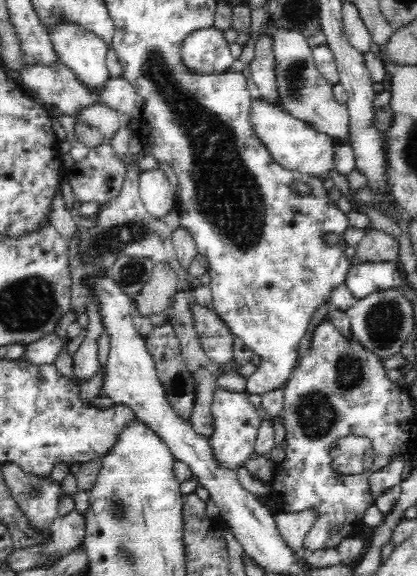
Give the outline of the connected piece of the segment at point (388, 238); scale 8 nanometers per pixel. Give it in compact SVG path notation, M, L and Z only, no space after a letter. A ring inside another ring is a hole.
M375 229L366 231L366 235L356 246L352 264L359 262L397 261L399 243L393 236Z

